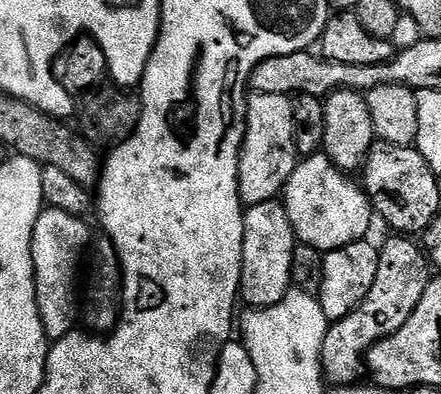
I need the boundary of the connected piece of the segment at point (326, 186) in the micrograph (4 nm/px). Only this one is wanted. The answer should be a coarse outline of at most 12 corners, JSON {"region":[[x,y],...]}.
{"region":[[324,154],[304,157],[283,203],[323,254],[366,239],[364,187]]}

